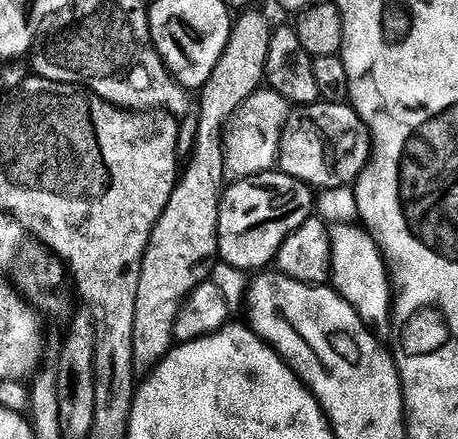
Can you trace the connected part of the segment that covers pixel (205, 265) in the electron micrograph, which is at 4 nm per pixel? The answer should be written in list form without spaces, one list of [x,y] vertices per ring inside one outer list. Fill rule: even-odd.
[[[201,144],[201,152],[191,152],[197,157],[197,168],[193,172],[184,169],[189,180],[180,177],[177,187],[181,190],[173,191],[159,222],[153,228],[147,250],[141,259],[141,273],[139,274],[139,295],[135,297],[135,338],[133,339],[133,371],[137,374],[148,374],[157,367],[158,362],[175,347],[173,335],[175,324],[185,305],[185,300],[200,284],[206,283],[213,272],[213,259],[218,259],[217,223],[221,209],[221,195],[213,196],[213,180],[209,180],[209,172],[217,172],[221,176],[221,160],[217,160],[217,144]]]

